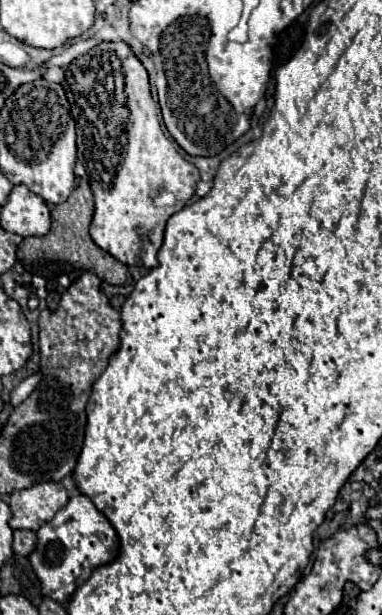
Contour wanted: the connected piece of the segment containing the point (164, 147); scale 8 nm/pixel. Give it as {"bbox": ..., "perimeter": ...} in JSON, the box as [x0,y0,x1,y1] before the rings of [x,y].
{"bbox":[62,42,200,266],"perimeter":[[[102,42],[86,56],[80,56],[70,64],[70,72],[62,86],[70,102],[70,112],[76,120],[78,160],[86,168],[96,200],[90,224],[92,240],[126,266],[158,266],[156,254],[162,246],[166,222],[192,200],[200,174],[198,168],[186,162],[174,144],[164,136],[160,126],[160,108],[152,100],[146,68],[126,42]]]}

